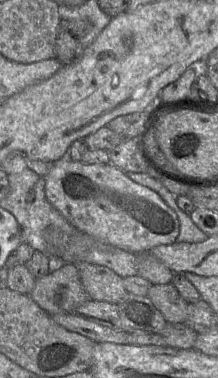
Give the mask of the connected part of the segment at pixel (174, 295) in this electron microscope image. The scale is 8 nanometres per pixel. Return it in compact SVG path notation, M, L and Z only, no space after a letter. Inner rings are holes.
M172 283L152 284L147 296L169 323L181 324L187 319L189 302Z

